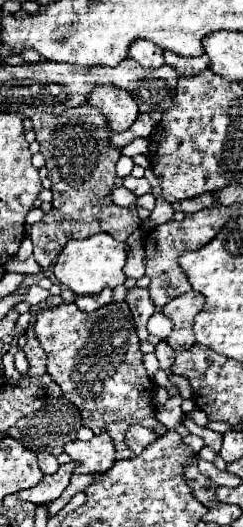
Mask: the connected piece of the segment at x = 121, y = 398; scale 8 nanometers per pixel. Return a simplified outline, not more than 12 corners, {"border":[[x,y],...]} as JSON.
{"border":[[127,302],[39,312],[47,374],[83,426],[155,418],[155,384]]}

